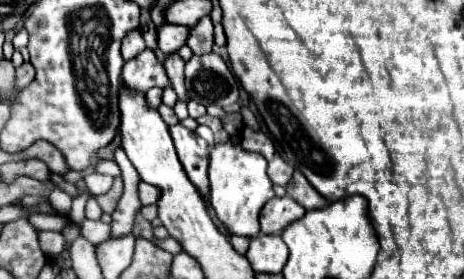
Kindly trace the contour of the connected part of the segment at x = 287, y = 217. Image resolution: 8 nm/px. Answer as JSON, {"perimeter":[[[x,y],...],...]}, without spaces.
{"perimeter":[[[287,195],[285,197],[273,197],[261,209],[261,215],[259,215],[261,233],[277,235],[289,223],[297,221],[299,217],[303,217],[303,213],[305,213],[305,209],[299,203],[295,203],[295,199],[291,199]]]}

